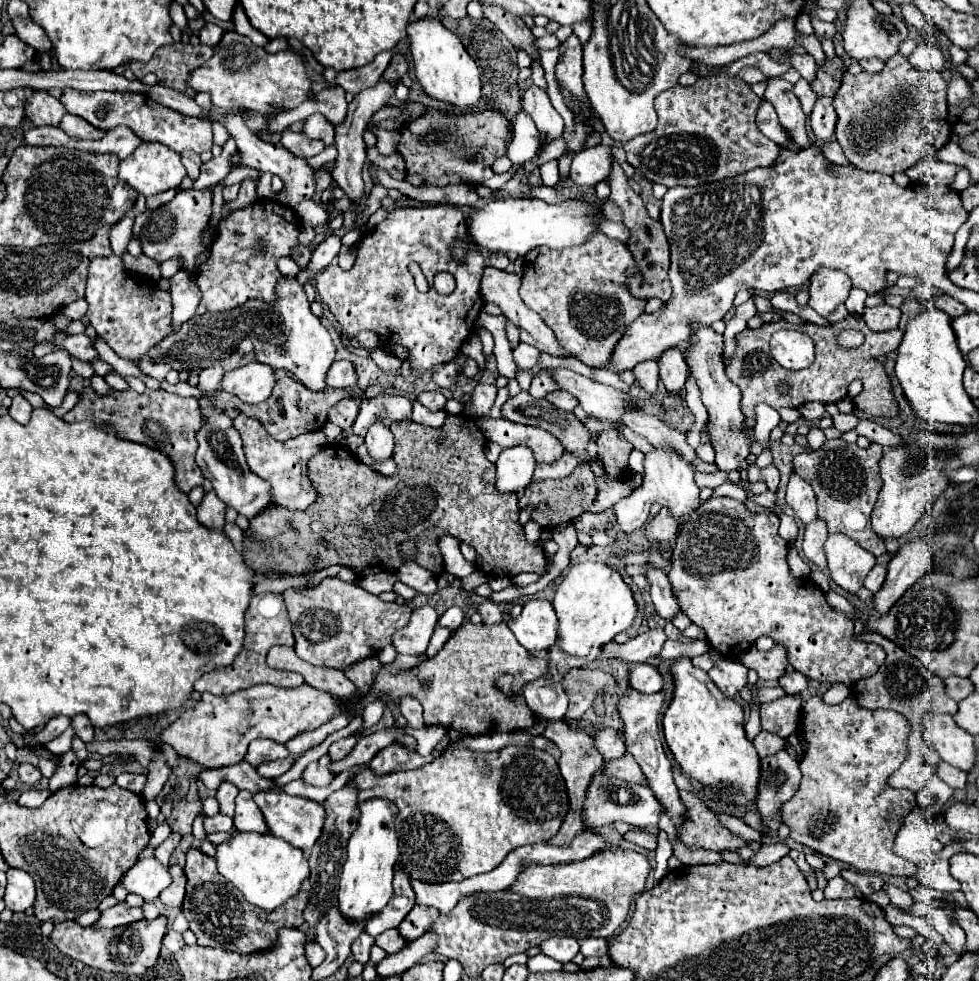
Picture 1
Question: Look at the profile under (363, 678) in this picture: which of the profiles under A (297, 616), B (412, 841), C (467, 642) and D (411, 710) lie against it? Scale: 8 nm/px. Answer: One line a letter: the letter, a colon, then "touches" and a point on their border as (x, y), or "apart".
A: touches (360, 661)
B: apart
C: touches (373, 678)
D: apart

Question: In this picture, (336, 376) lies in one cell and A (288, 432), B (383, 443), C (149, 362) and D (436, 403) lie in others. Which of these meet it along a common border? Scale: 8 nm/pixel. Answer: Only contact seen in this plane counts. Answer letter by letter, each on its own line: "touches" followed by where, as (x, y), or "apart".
A: touches (335, 388)
B: apart
C: touches (326, 374)
D: apart

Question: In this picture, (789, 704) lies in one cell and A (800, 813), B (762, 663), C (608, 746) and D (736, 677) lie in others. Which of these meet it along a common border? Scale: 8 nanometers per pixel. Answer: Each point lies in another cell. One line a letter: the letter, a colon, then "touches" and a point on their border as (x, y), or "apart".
A: touches (800, 718)
B: apart
C: apart
D: apart

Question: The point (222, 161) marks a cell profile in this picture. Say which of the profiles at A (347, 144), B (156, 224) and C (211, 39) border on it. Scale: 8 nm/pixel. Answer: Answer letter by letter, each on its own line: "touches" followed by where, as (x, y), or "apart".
A: apart
B: touches (201, 189)
C: apart

